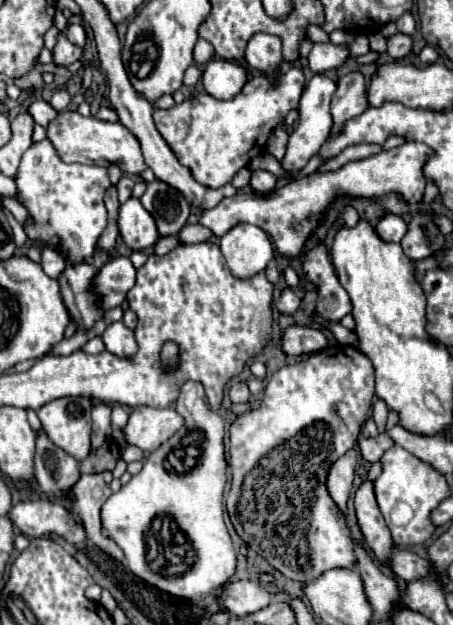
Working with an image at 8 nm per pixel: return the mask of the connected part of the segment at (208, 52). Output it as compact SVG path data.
M200 38L194 46L194 62L196 64L206 64L208 60L214 58L214 48L210 42L206 42L204 38Z

